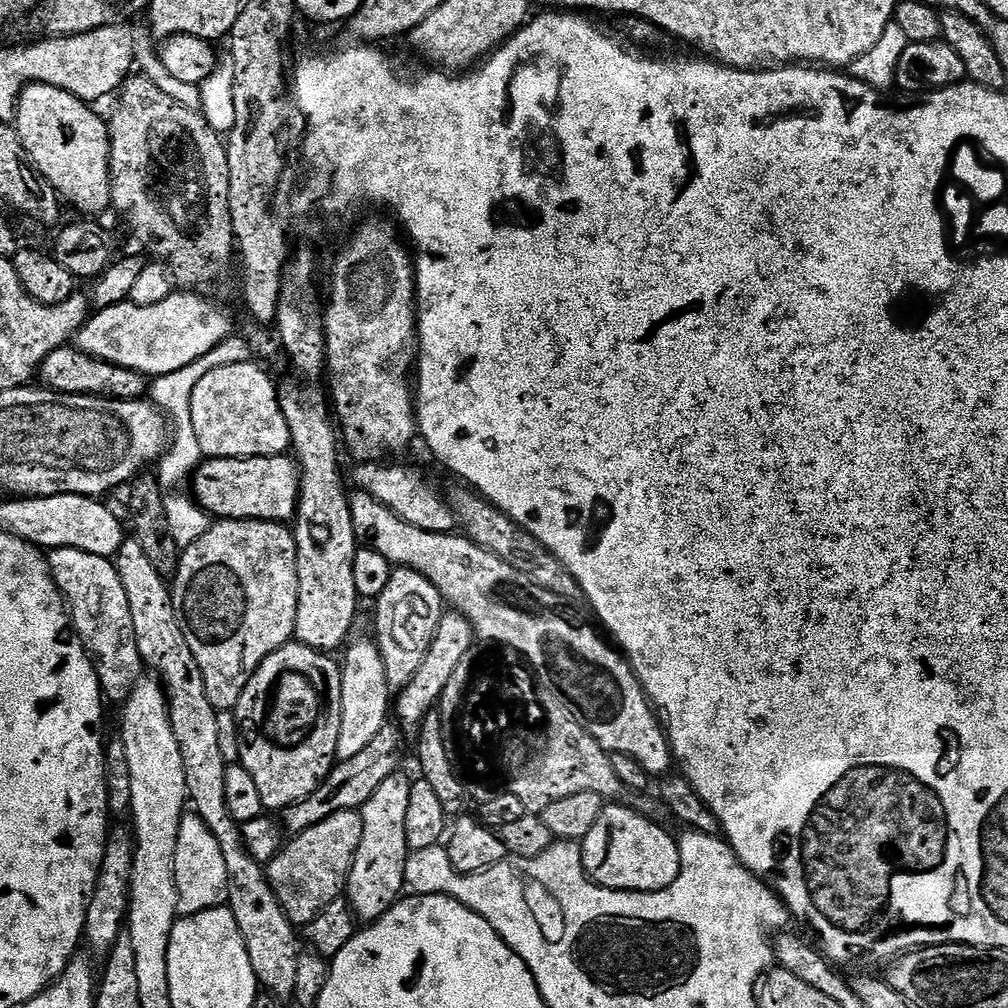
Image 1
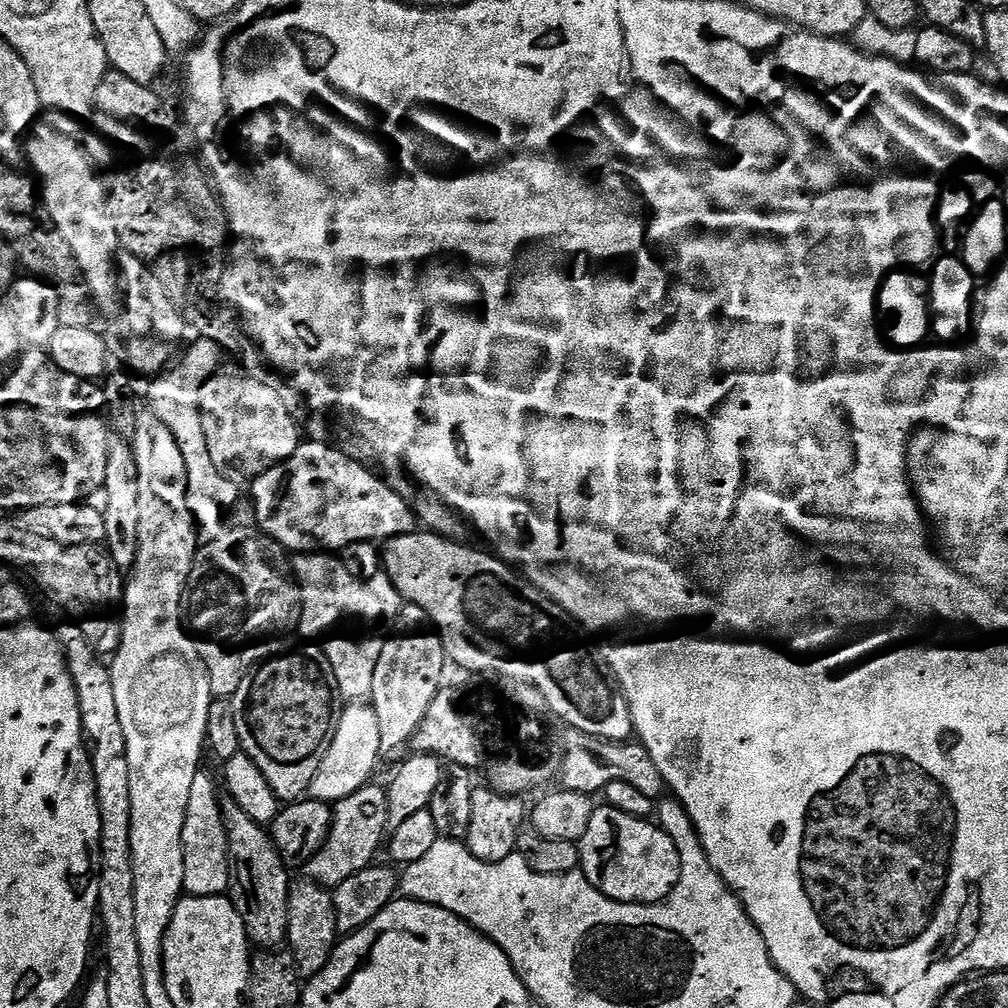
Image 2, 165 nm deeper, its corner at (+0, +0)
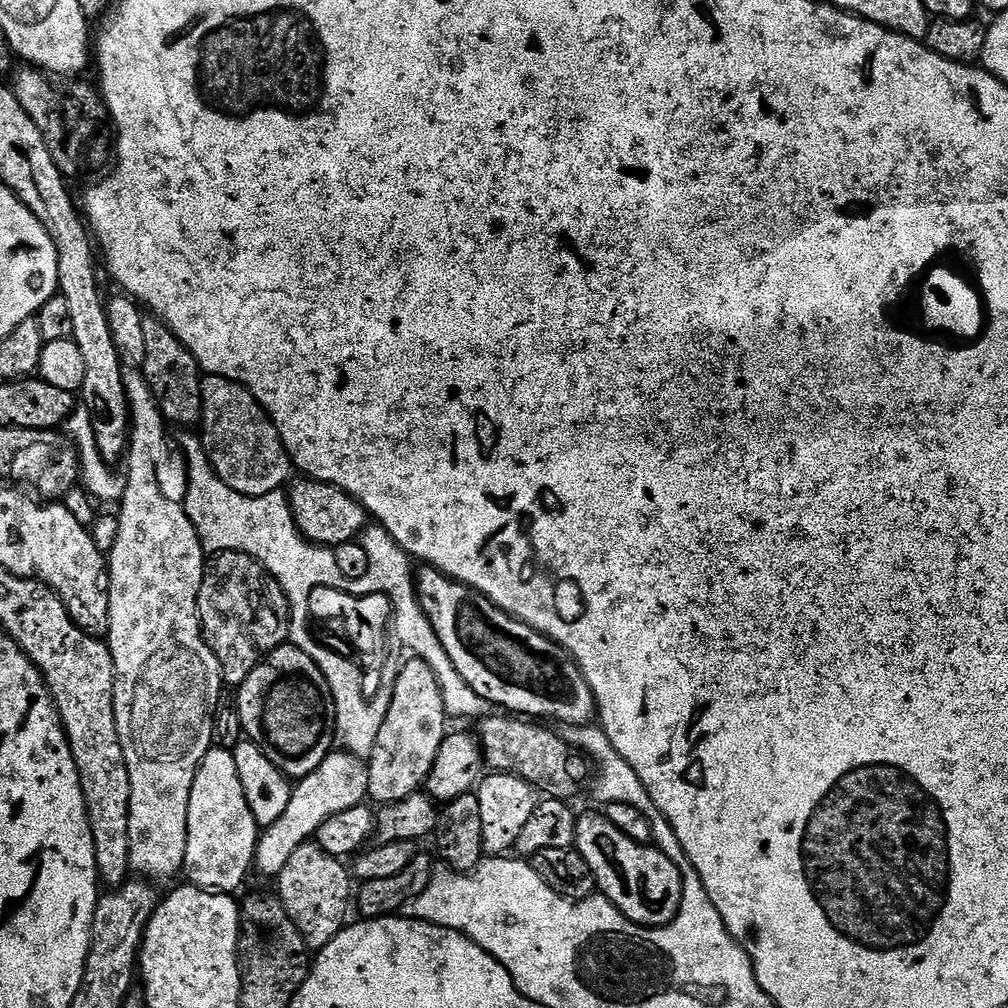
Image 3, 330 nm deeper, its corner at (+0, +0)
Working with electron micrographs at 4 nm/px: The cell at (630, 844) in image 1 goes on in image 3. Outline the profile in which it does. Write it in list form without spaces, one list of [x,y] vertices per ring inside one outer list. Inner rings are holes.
[[[600,814],[600,816],[581,815],[577,819],[574,847],[582,854],[582,858],[586,858],[586,866],[590,866],[590,870],[594,874],[597,889],[627,920],[633,920],[635,924],[643,924],[646,928],[660,928],[663,924],[671,922],[678,914],[678,910],[684,902],[682,868],[659,847],[639,844],[626,838],[626,834],[622,834],[622,830],[618,830],[618,826],[610,823],[607,815],[604,814]]]

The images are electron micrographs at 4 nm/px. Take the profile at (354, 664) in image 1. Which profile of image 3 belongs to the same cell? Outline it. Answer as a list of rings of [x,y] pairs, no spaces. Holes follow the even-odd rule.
[[[343,750],[329,752],[318,770],[293,787],[290,806],[286,806],[282,818],[261,831],[256,842],[255,871],[260,871],[264,876],[279,877],[282,866],[286,866],[286,858],[290,858],[298,846],[309,843],[326,818],[365,803],[367,796],[368,770],[365,761]]]

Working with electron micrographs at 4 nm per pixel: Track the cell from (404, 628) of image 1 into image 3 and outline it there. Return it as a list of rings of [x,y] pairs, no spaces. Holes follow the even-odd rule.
[[[408,658],[404,669],[396,676],[396,685],[393,683],[388,698],[388,709],[385,721],[374,742],[372,755],[366,760],[368,770],[368,796],[377,800],[377,805],[393,804],[410,794],[421,791],[427,785],[428,775],[434,766],[434,758],[438,758],[438,746],[442,746],[446,735],[446,713],[444,699],[438,678],[434,670],[424,660]]]

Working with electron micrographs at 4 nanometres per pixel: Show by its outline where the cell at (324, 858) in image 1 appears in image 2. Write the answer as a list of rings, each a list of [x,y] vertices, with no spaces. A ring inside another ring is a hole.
[[[369,782],[354,794],[335,801],[330,834],[322,850],[318,850],[318,854],[314,854],[314,858],[310,858],[306,865],[307,879],[321,884],[323,888],[336,889],[342,882],[346,882],[346,878],[358,874],[358,870],[369,867],[375,861],[372,859],[379,848],[381,851],[388,831],[388,794],[376,782]]]

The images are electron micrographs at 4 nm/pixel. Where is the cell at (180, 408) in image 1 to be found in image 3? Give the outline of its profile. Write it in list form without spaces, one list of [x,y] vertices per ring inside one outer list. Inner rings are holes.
[[[195,433],[184,435],[180,446],[188,466],[188,490],[184,508],[192,525],[196,527],[205,553],[244,552],[255,558],[279,582],[289,604],[289,643],[302,649],[315,661],[322,670],[327,685],[330,686],[336,716],[335,745],[360,759],[368,759],[372,755],[374,742],[377,741],[378,732],[381,730],[381,726],[368,724],[368,720],[385,721],[390,695],[389,685],[382,682],[369,702],[364,695],[359,663],[341,658],[340,655],[316,645],[313,636],[306,628],[306,622],[310,620],[309,596],[316,587],[330,587],[354,596],[370,595],[370,590],[384,588],[385,595],[389,596],[392,603],[393,615],[390,622],[392,634],[394,632],[396,642],[407,650],[408,624],[412,624],[412,620],[408,620],[408,608],[412,608],[412,616],[428,620],[416,592],[414,570],[412,572],[410,568],[411,557],[394,542],[393,536],[388,531],[381,529],[378,539],[384,544],[384,586],[380,586],[380,578],[372,576],[364,586],[359,580],[348,580],[342,577],[333,549],[308,542],[297,530],[288,495],[283,489],[270,491],[262,496],[238,494],[218,478],[204,452],[203,441]]]

